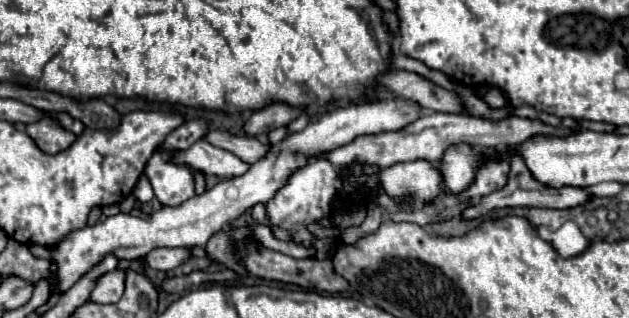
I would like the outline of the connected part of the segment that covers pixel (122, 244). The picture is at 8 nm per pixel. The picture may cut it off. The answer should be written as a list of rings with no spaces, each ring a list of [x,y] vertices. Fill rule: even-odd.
[[[385,98],[377,102],[363,102],[363,104],[343,104],[327,114],[321,114],[313,122],[309,122],[303,130],[287,134],[281,142],[271,144],[269,152],[249,166],[243,176],[221,180],[217,186],[207,190],[201,196],[193,196],[177,208],[163,206],[145,218],[131,216],[131,214],[115,214],[109,216],[95,226],[85,226],[67,234],[55,246],[39,246],[35,244],[33,254],[37,258],[47,258],[57,264],[57,274],[61,279],[61,294],[64,294],[95,264],[99,264],[107,254],[115,254],[119,260],[141,260],[153,248],[161,246],[205,246],[207,240],[219,232],[225,224],[239,218],[247,208],[255,204],[267,204],[289,180],[293,172],[307,166],[311,160],[319,160],[331,150],[351,144],[357,136],[379,134],[379,132],[395,132],[411,122],[419,120],[421,106],[417,102],[409,102],[405,98]]]

